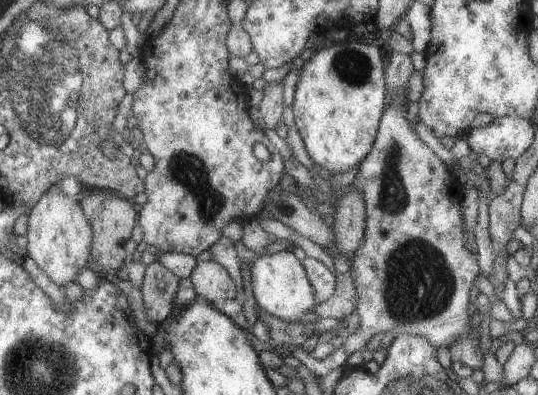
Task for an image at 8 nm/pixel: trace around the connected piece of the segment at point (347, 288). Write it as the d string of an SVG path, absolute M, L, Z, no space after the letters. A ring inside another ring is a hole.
M349 272L336 273L335 286L334 293L312 310L316 318L342 321L356 309L357 295Z

